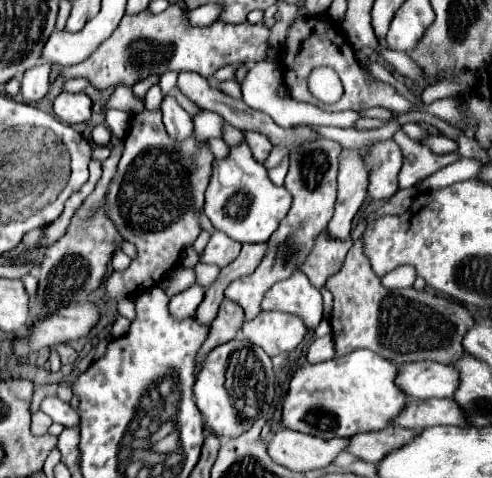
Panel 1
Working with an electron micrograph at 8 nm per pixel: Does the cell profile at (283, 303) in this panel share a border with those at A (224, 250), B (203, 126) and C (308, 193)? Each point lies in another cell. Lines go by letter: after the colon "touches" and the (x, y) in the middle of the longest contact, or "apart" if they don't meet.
A: apart
B: apart
C: touches (273, 284)

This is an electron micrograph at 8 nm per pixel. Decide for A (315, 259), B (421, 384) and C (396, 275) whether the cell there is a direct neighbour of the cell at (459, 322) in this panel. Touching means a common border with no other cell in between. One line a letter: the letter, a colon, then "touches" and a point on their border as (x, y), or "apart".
A: touches (340, 267)
B: touches (425, 360)
C: touches (392, 288)

